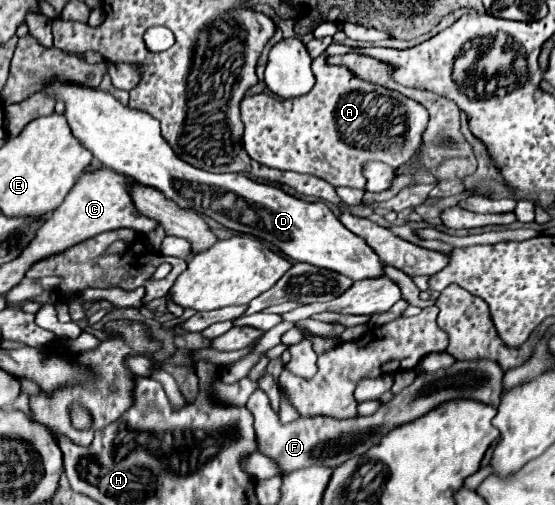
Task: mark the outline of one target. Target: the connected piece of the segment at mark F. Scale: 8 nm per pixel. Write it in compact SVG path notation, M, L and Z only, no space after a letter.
M460 360L460 362L454 362L450 368L418 374L410 386L406 386L400 394L396 394L388 404L382 404L372 416L366 416L366 418L356 416L348 420L332 420L328 416L310 416L310 418L298 418L292 424L280 424L278 414L272 410L268 396L262 390L258 390L258 384L252 380L240 380L232 386L226 386L220 380L220 388L216 388L216 392L220 392L220 400L236 406L240 404L244 406L246 400L250 398L246 406L254 416L254 428L258 434L260 452L276 460L286 472L292 472L306 466L336 468L338 464L344 464L354 456L362 456L370 448L378 446L380 440L390 430L424 416L426 412L430 412L432 408L436 408L446 400L472 398L482 404L498 406L504 392L502 380L504 380L504 370L492 360Z

